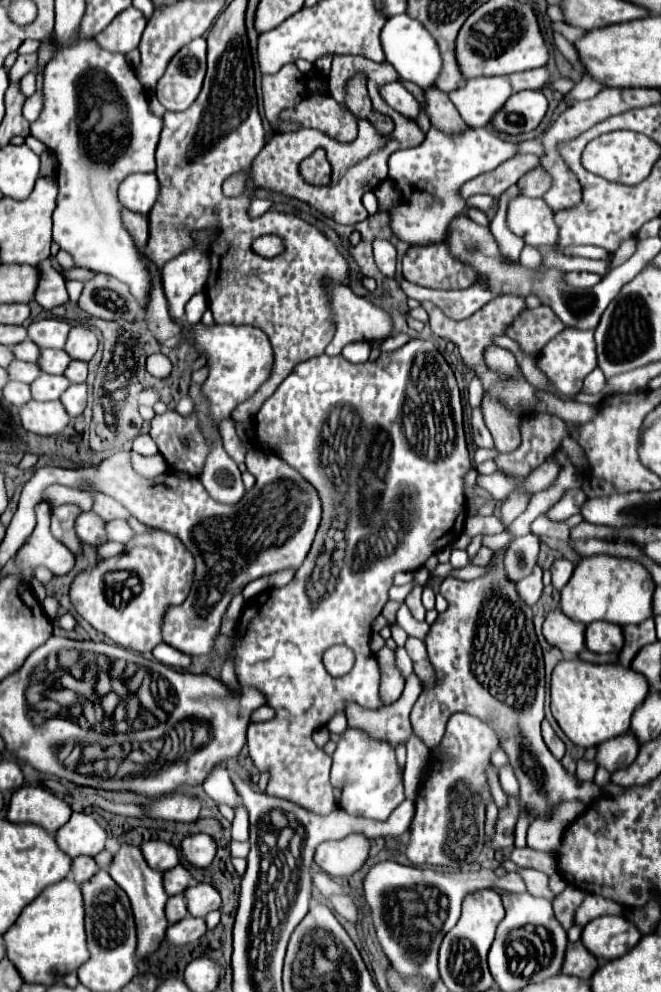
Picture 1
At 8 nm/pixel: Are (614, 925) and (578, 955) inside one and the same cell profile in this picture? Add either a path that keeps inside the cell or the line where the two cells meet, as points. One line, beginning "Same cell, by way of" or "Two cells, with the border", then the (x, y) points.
Two cells, with the border (581, 941), (582, 944), (584, 944), (584, 946), (599, 960), (600, 964)

